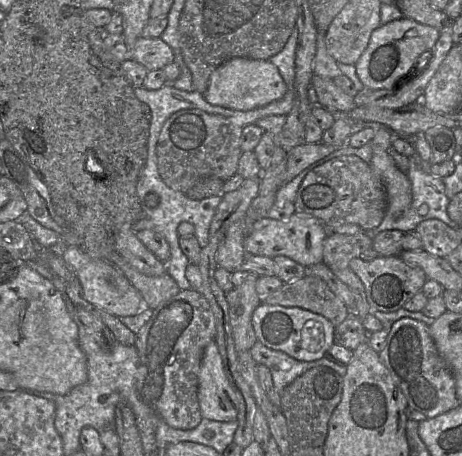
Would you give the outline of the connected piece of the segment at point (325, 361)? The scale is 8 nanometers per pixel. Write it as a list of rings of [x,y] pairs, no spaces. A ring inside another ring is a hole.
[[[259,341],[249,351],[257,364],[263,364],[270,370],[274,390],[278,394],[281,394],[288,384],[311,368],[330,367],[343,377],[347,371],[346,366],[333,363],[326,357],[316,361],[299,361],[282,351],[270,349]]]

